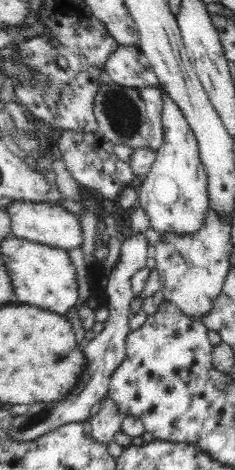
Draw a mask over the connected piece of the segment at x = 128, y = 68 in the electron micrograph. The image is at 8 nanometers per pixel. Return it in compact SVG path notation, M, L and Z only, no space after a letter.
M118 45L105 62L112 81L128 88L158 87L158 77L146 55L134 45Z

